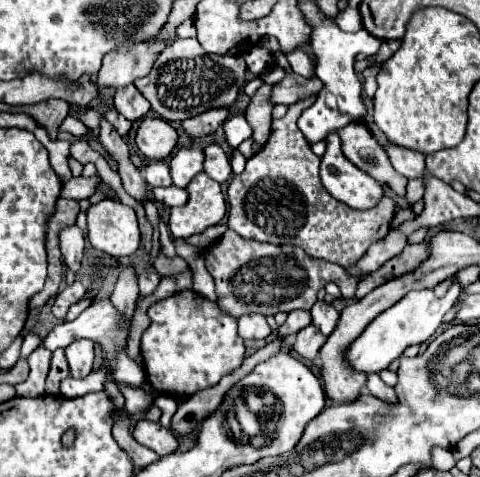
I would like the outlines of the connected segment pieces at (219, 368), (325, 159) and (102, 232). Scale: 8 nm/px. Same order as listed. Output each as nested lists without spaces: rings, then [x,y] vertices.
[[[190,289],[178,291],[154,303],[148,309],[148,317],[150,317],[150,327],[142,333],[142,343],[140,343],[140,351],[144,359],[144,375],[146,375],[146,383],[162,395],[170,395],[174,399],[190,397],[198,391],[214,387],[224,375],[234,373],[244,361],[246,347],[236,331],[236,319],[224,313],[216,301],[208,301],[196,291]]]
[[[336,133],[326,137],[328,147],[322,155],[320,179],[326,191],[352,209],[372,209],[384,197],[384,189],[366,171],[360,171],[342,153]]]
[[[104,199],[90,205],[86,215],[88,241],[94,249],[112,257],[126,257],[140,247],[140,229],[132,207]]]

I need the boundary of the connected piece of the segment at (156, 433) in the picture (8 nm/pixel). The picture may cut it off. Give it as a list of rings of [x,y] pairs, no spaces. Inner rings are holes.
[[[140,419],[134,425],[134,433],[132,435],[140,445],[156,451],[160,457],[174,453],[176,447],[178,447],[178,439],[170,429],[162,427],[160,423],[148,421],[148,419]]]

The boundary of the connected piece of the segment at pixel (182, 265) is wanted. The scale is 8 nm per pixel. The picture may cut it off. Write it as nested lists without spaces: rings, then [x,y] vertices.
[[[162,253],[158,255],[158,259],[154,261],[154,269],[160,277],[164,275],[178,275],[178,273],[186,273],[190,271],[190,265],[182,259],[182,257],[176,257],[176,259],[168,259],[164,257]]]

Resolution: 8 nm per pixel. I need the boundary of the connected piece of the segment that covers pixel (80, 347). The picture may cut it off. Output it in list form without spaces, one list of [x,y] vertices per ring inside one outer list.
[[[78,339],[66,347],[66,359],[70,365],[70,375],[76,379],[86,377],[92,371],[94,343],[90,339]]]

